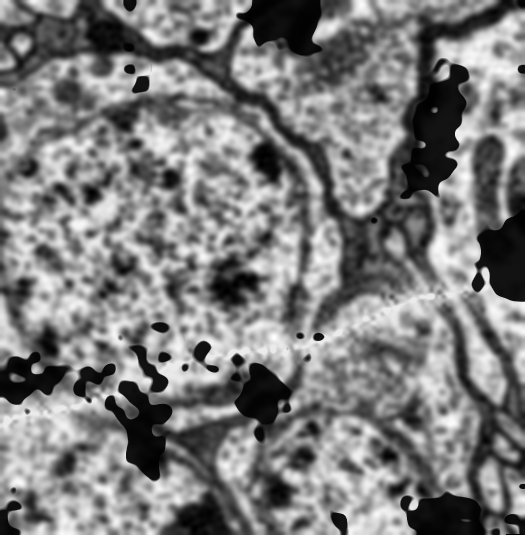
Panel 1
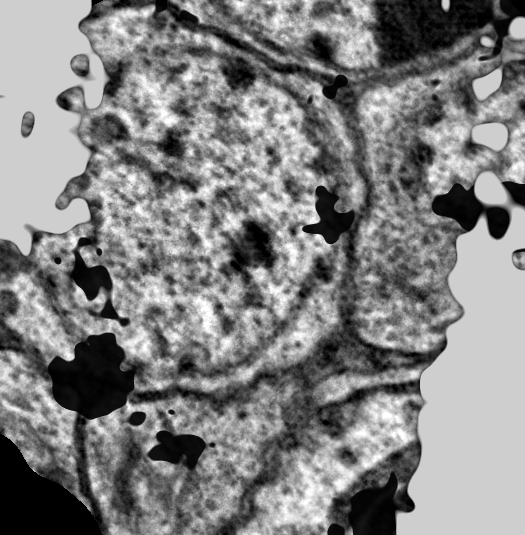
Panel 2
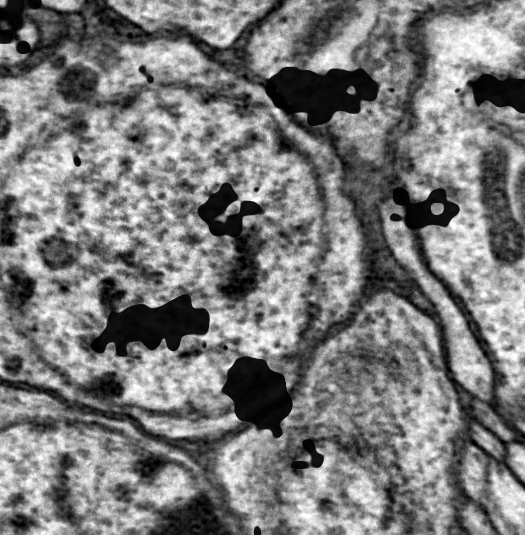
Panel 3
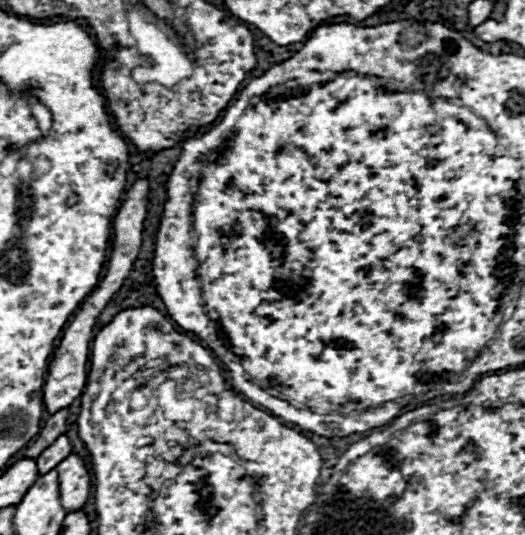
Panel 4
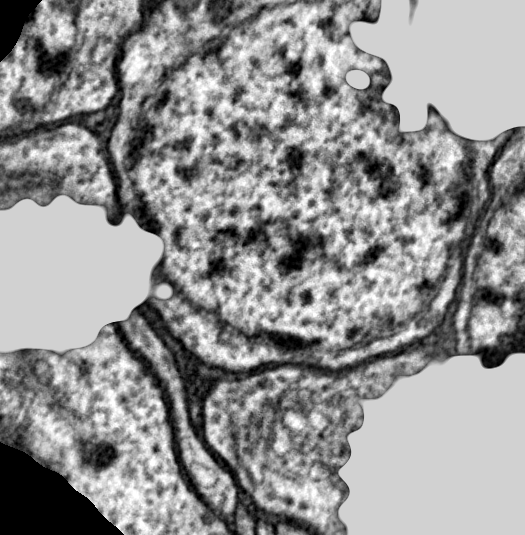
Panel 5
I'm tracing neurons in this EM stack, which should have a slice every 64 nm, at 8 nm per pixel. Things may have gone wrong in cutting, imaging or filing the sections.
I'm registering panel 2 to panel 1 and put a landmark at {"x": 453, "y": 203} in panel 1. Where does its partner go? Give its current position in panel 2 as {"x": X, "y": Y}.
{"x": 352, "y": 458}

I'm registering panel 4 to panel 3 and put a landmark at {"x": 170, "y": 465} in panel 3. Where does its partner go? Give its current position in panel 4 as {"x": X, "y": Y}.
{"x": 369, "y": 457}

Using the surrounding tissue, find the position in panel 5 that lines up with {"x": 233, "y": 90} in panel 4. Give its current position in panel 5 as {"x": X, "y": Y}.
{"x": 109, "y": 172}

